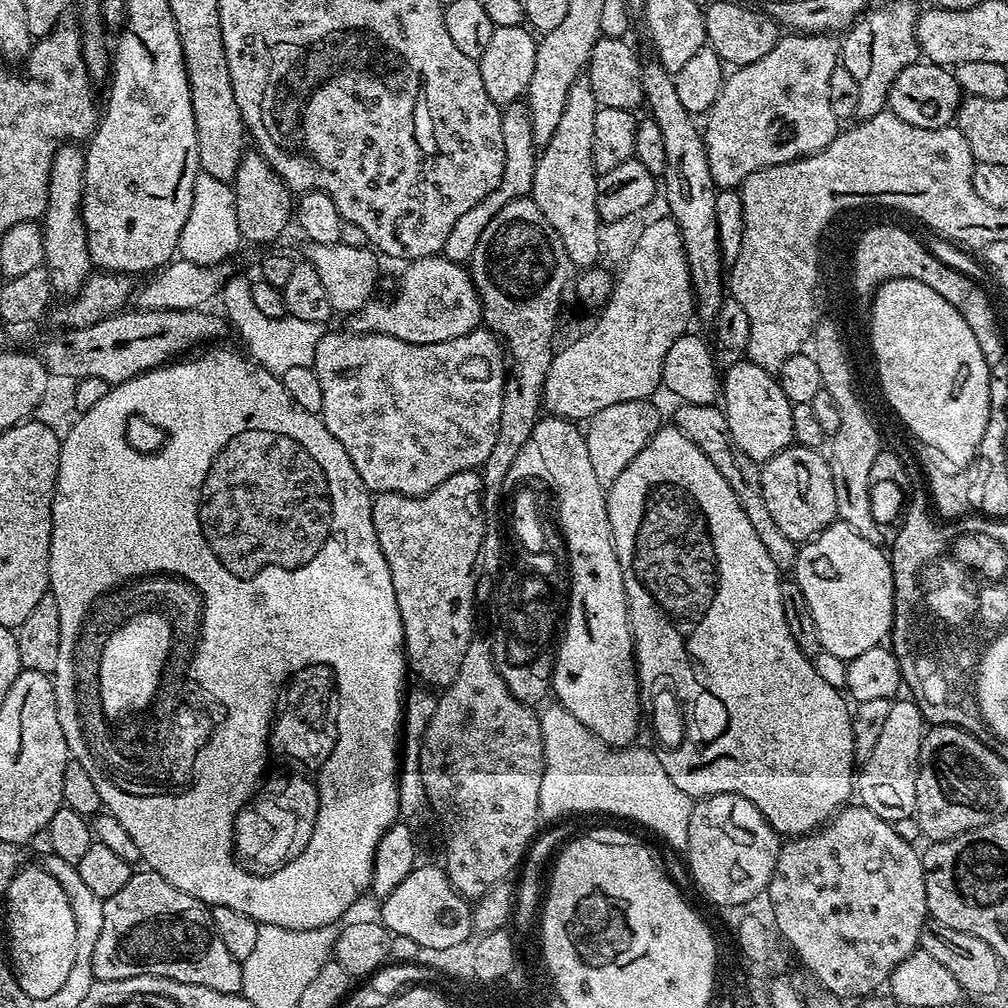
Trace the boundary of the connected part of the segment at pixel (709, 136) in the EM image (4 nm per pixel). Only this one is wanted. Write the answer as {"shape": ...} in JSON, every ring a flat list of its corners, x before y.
{"shape":[[784,34,770,54,758,58,758,62,727,73,714,106,706,113,705,120,708,121,702,124,706,158,717,189,739,189,750,174,766,166,778,166,782,162,813,156,830,143,838,134,838,122,830,111,830,70,838,67,839,60,840,44,835,35]]}

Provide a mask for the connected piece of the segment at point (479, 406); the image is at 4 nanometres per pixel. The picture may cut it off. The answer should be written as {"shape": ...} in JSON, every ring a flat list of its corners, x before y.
{"shape":[[481,326,475,332,468,332,453,340,434,340,431,342,413,342,399,340,393,336,384,336,381,332,357,334,352,332,334,332,328,330,318,342,314,351,312,367,318,374,318,382,322,386,322,417,326,430,346,446,346,454,350,454,350,462,354,462,354,470,358,470,358,478,367,486,369,493,397,492,403,496,424,496,434,490,446,478,459,472,471,472,479,469,490,458,490,450,494,450,494,438,498,434,498,418,502,414,502,394,506,375,506,348,499,336]]}

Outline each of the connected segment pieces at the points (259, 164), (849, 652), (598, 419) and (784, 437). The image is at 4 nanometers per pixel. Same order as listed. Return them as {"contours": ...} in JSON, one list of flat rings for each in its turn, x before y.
{"contours":[[[245,151,244,157,238,162,234,191,238,230,247,243,249,240,252,244,268,244,287,230,288,220,290,224,294,216,294,194,259,152]],[[834,522,811,540,801,543,796,553,794,582,806,594,823,651,849,661,866,650,881,647,889,639,892,562,881,545,866,542,858,530,843,522]],[[651,399,614,402,612,406,598,410,587,421,584,441,586,450,590,450,590,466,600,484,612,485,618,474,622,474,622,470,626,470,626,466,638,458,646,442,650,442,652,435,662,426,660,412,652,403]],[[740,358,722,376,722,411,730,426,730,438,752,460,763,462,782,450,793,447,794,418,792,404,782,394,779,379,762,366]]]}

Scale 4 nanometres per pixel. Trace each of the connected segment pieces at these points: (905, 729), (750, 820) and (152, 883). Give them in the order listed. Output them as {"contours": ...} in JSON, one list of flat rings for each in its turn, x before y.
{"contours":[[[911,698,892,700,890,714,882,726,882,734,874,746,870,758,863,761,854,788,859,803,868,808,878,818,895,822,898,819,915,817,916,775,920,765,920,747,924,741,926,721,920,713,920,704]],[[738,794,697,799,692,805,688,831,688,868,700,892,712,904,736,908,755,896,763,897,778,862,782,837,766,822,762,810]],[[151,870,133,871,130,882,104,901,102,934,94,945,92,975,96,980,161,976,178,982,237,994,242,986,241,961,226,950,212,925,209,905,170,886]]]}

